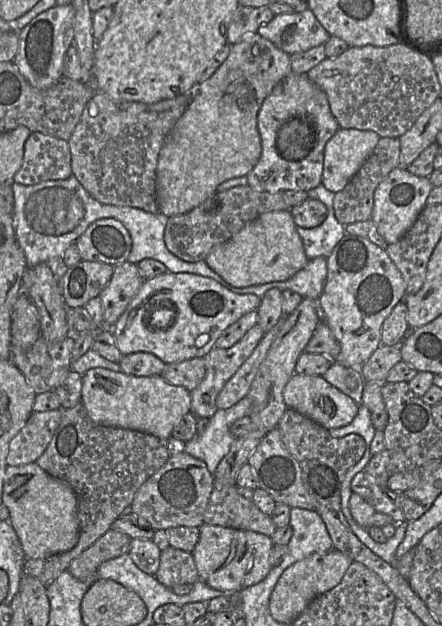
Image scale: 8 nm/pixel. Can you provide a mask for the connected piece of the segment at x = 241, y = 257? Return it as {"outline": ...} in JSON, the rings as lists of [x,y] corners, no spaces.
{"outline":[[[288,210],[271,211],[246,225],[229,241],[214,248],[204,261],[233,287],[286,281],[308,262],[301,237]]]}

